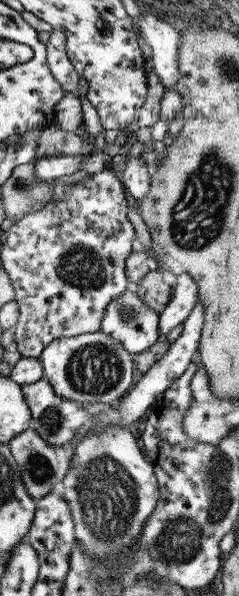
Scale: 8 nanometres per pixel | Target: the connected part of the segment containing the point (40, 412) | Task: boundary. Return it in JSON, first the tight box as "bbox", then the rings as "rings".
{"bbox":[21,379,90,447],"rings":[[[40,379],[30,385],[21,385],[21,388],[31,411],[32,429],[36,430],[50,445],[58,447],[68,445],[74,439],[78,429],[90,418],[83,404],[59,396],[53,385],[50,385],[46,379]]]}

